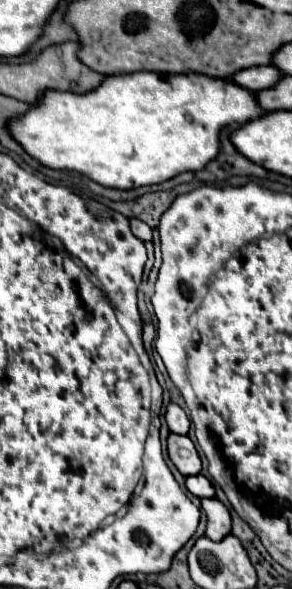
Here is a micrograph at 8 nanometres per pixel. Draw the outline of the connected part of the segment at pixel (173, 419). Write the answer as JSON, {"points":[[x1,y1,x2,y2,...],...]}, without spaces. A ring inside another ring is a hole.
{"points":[[171,402,171,404,167,406,165,420,167,420,167,426,169,426,171,432,175,432,175,434,187,434,187,432,189,432,189,418,187,418,187,414,183,412,183,408,177,406,175,402]]}

